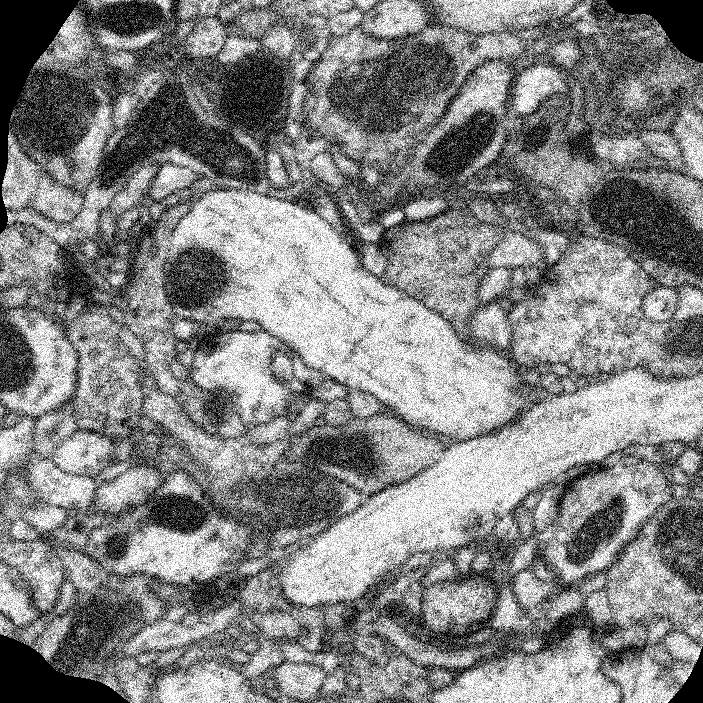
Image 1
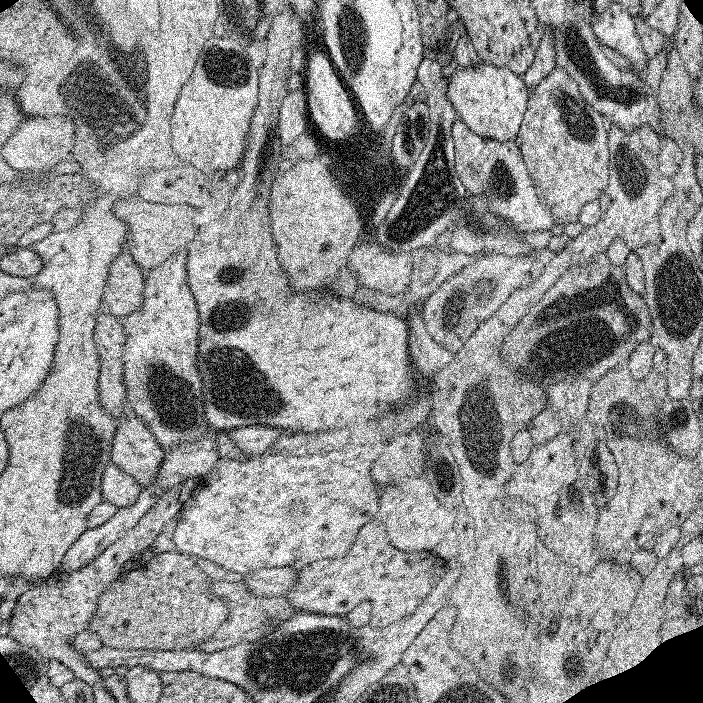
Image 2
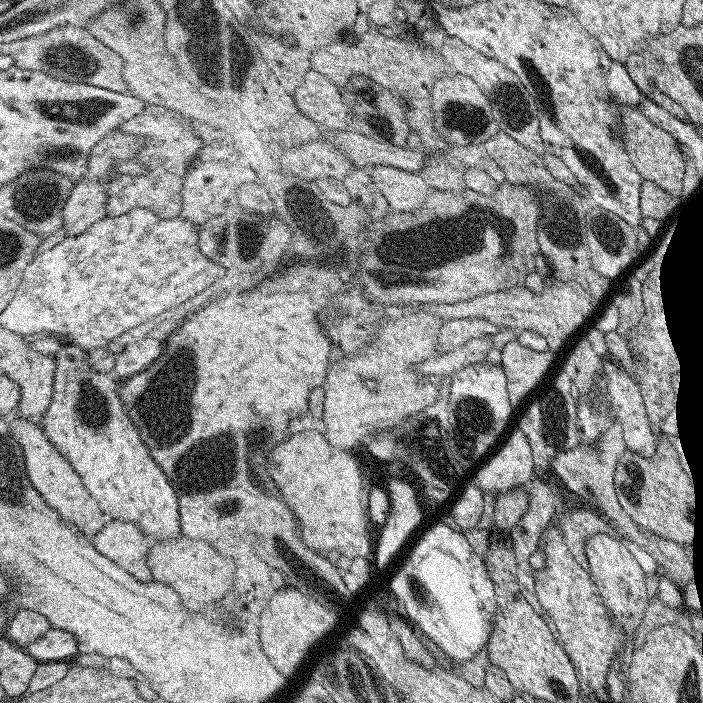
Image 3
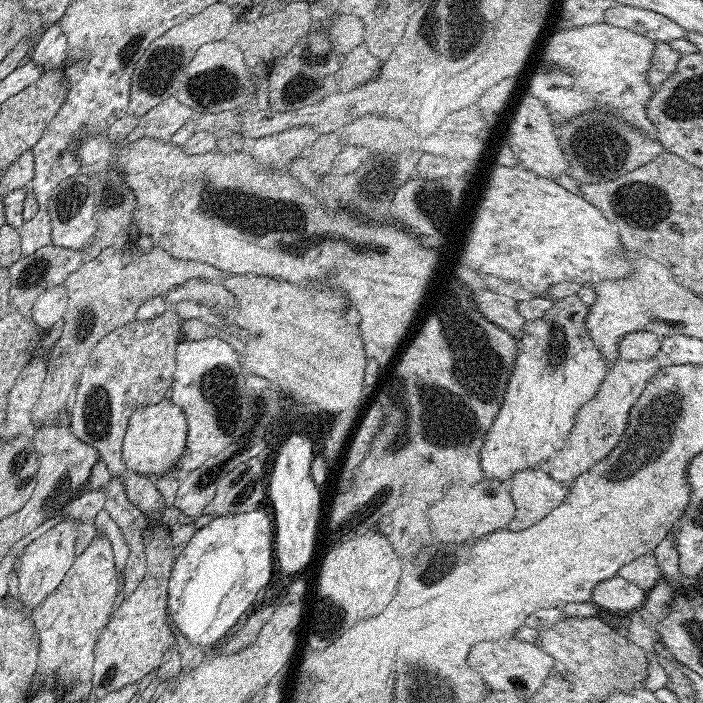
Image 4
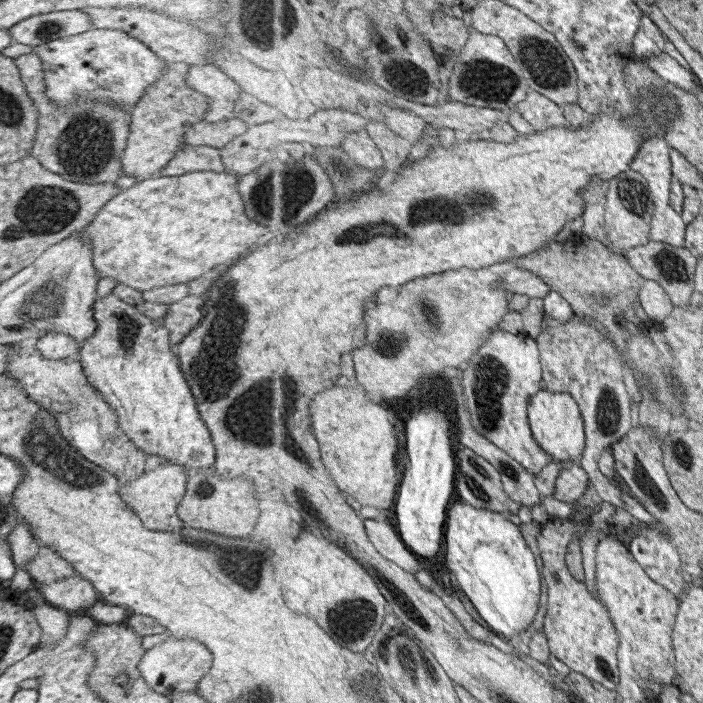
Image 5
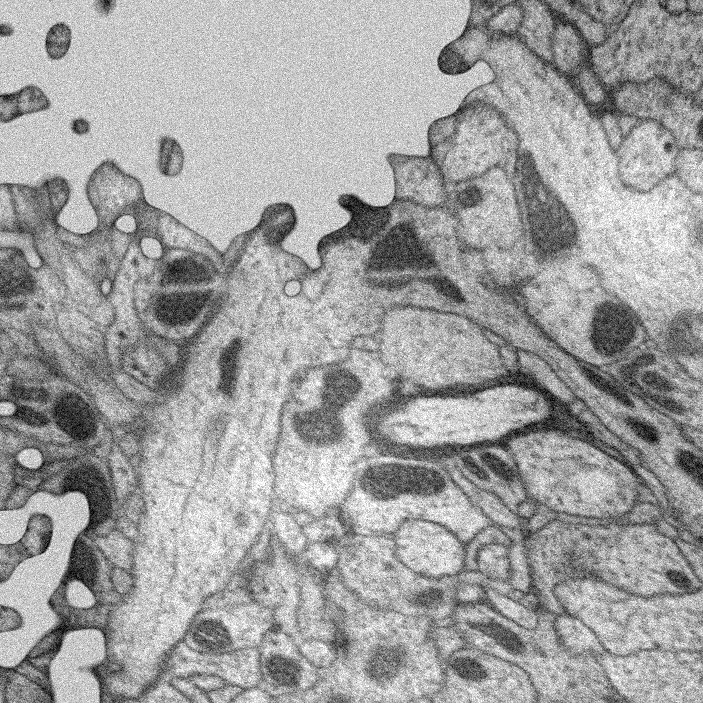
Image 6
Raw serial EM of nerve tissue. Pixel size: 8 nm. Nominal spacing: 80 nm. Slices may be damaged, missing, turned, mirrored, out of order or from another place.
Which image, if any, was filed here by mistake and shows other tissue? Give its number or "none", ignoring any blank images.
1

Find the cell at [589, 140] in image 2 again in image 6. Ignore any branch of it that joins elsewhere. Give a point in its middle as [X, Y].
[368, 567]

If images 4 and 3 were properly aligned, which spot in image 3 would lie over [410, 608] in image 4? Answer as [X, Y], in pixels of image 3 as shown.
[247, 663]

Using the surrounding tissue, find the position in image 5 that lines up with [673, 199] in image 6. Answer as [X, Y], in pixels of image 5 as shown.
[220, 683]

